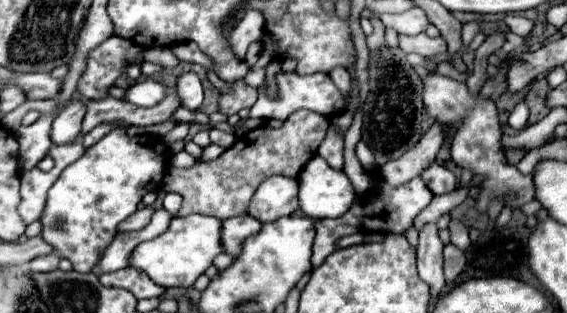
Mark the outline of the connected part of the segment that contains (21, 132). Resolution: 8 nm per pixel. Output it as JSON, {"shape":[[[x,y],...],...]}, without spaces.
{"shape":[[[38,118],[34,124],[30,126],[20,126],[16,130],[16,140],[20,144],[18,150],[18,170],[20,172],[28,172],[32,168],[36,168],[36,164],[48,154],[52,142],[48,138],[50,132],[50,122],[52,118]]]}

